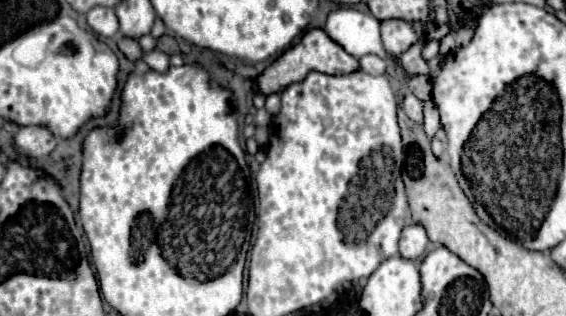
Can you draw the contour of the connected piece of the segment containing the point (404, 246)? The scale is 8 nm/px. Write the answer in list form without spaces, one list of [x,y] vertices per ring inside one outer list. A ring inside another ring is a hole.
[[[411,224],[403,228],[401,240],[399,240],[399,256],[405,260],[417,260],[425,254],[429,246],[429,238],[425,230],[419,224]]]

